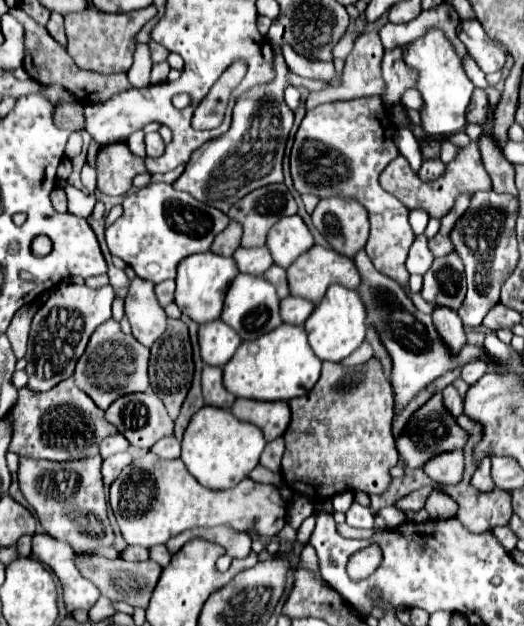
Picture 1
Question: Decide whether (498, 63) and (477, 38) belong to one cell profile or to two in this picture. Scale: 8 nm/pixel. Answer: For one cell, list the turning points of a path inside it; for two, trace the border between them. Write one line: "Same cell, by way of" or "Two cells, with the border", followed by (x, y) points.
Same cell, by way of (489, 47)

